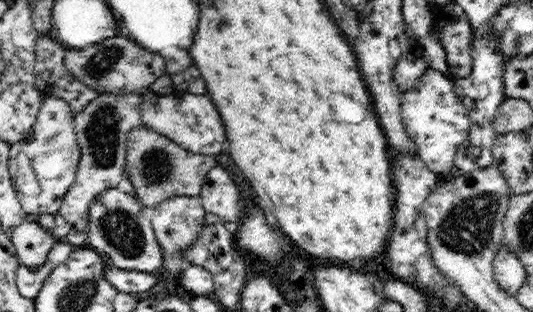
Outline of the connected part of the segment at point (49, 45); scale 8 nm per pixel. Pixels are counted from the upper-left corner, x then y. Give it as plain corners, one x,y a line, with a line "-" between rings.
39,36
35,46
34,81
42,96
54,95
66,100
75,115
99,94
68,71
64,66
66,53
67,49
51,36

